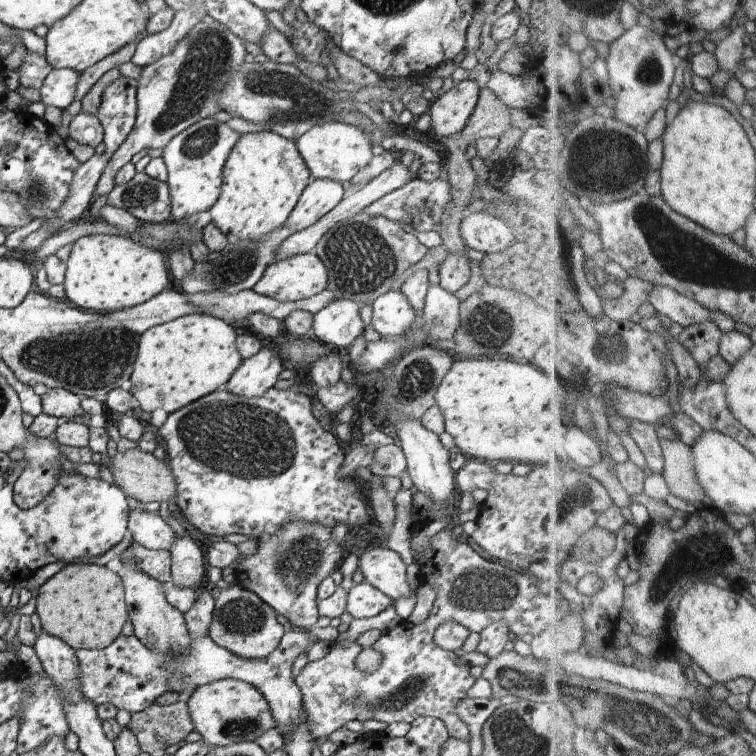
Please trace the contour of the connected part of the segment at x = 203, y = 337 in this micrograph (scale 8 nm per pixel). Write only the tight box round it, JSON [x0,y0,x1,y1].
[130,313,243,415]

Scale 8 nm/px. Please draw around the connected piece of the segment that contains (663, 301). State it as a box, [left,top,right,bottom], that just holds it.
[650,285,738,333]

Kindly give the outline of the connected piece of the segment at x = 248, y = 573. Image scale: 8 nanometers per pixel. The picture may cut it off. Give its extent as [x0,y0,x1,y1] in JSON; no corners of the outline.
[236,523,344,631]

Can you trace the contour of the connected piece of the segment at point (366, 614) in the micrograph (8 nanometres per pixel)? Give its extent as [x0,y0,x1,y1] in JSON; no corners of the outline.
[345,581,394,619]

